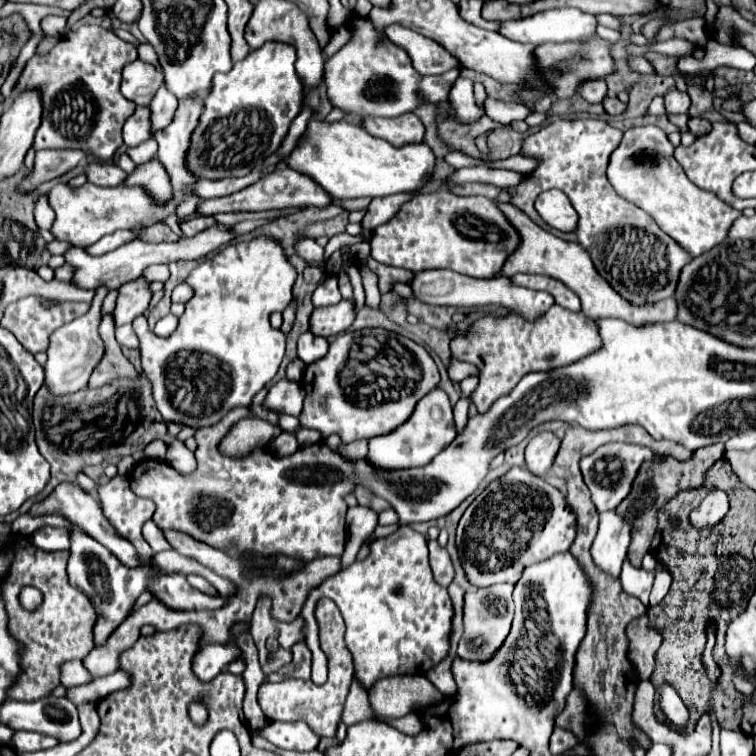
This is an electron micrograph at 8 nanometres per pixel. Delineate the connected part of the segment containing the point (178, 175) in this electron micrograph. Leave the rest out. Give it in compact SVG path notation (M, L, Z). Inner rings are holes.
M189 98L185 102L179 102L179 108L177 108L175 118L173 118L173 124L155 134L155 140L159 144L157 156L159 156L161 164L167 168L173 188L177 192L181 192L181 206L177 206L177 210L175 210L177 216L187 216L187 214L195 212L197 210L197 202L201 202L201 198L197 198L197 194L193 194L193 182L197 182L199 178L193 178L193 174L189 174L189 170L185 170L185 154L189 150L189 138L191 138L193 130L197 128L201 112L203 112L203 102L199 98Z

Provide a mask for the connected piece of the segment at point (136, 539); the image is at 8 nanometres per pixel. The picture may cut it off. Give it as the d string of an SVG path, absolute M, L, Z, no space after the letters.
M115 476L107 484L97 488L103 504L105 518L117 528L117 532L133 542L141 558L153 558L151 546L141 536L141 526L153 516L155 504L151 500L141 500L129 490L129 480L125 476Z

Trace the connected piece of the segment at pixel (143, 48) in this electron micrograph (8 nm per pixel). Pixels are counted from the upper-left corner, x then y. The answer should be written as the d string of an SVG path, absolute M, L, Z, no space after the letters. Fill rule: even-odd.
M139 44L139 46L137 46L137 54L139 54L139 60L145 60L145 62L157 66L157 54L155 54L153 46L149 46L149 44Z

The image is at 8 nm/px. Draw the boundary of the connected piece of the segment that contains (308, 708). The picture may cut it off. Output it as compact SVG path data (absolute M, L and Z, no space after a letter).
M319 600L317 604L317 622L321 628L321 648L329 658L329 680L323 686L315 686L311 680L300 680L287 678L277 684L263 684L259 690L259 706L263 708L265 716L271 720L281 720L281 722L295 722L303 720L307 722L319 736L329 736L333 738L337 734L337 726L341 722L341 710L349 692L349 686L353 682L353 660L351 654L343 642L345 634L345 622L335 606L335 602Z

